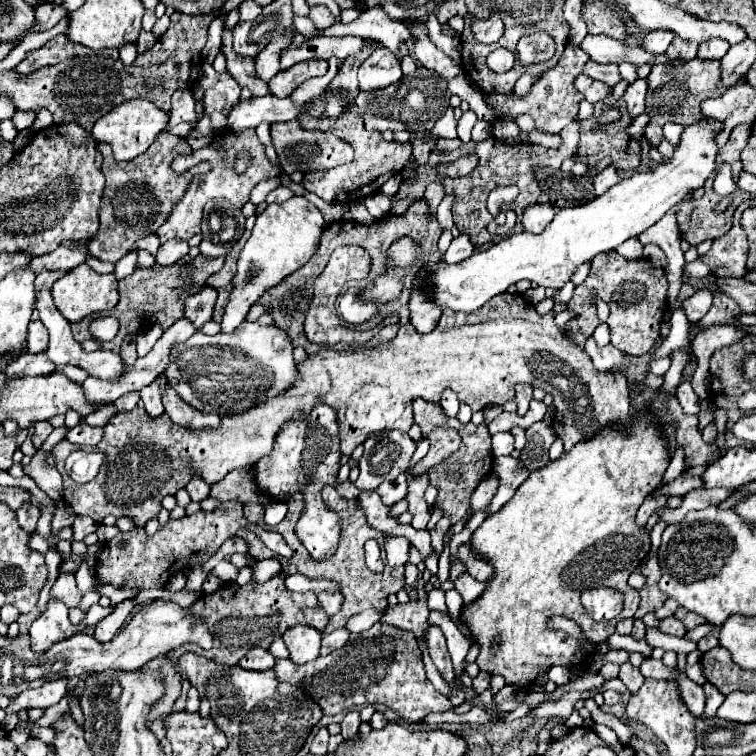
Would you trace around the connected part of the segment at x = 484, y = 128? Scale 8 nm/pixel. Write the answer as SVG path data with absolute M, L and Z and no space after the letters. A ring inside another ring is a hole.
M479 121L479 123L473 127L471 137L473 137L475 143L481 143L481 141L489 139L489 137L491 137L491 129L489 129L489 125L487 125L485 121Z

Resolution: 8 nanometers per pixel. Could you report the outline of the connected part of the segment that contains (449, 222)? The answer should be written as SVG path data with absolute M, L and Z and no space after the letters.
M445 195L443 201L437 207L437 221L441 223L443 229L451 229L453 227L453 203L455 203L455 197L453 195Z

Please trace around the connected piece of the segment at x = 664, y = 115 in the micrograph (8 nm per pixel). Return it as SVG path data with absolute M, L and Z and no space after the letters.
M693 59L687 65L671 67L657 65L651 69L649 77L649 93L647 93L647 113L651 113L651 123L645 129L645 139L657 147L663 139L663 125L673 121L681 125L693 125L703 115L699 113L699 105L709 97L719 97L719 61L701 61Z

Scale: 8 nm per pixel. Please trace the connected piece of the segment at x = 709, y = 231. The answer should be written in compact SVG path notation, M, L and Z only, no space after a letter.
M705 185L705 195L701 199L689 199L679 205L677 209L677 227L681 231L681 237L689 241L691 245L699 245L705 239L719 239L723 237L731 225L733 225L733 211L739 205L739 201L733 203L725 213L715 215L713 205L719 201L719 197L713 191L713 185Z

